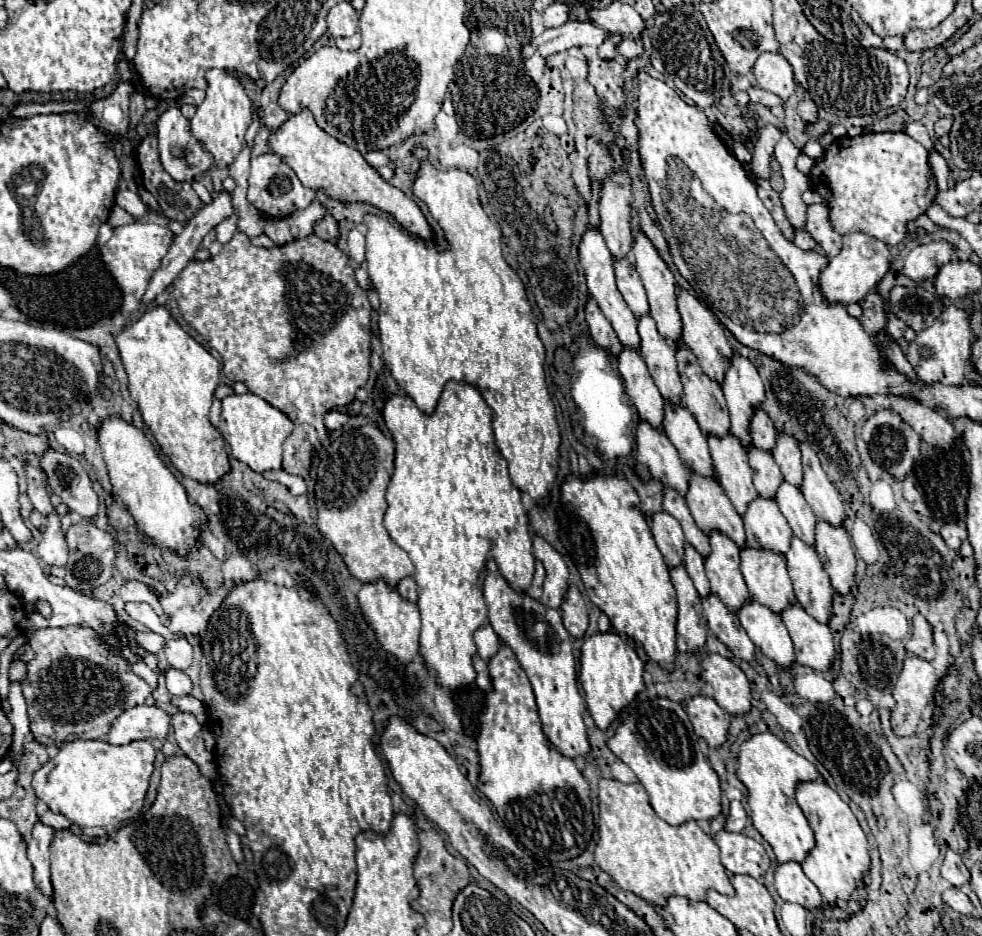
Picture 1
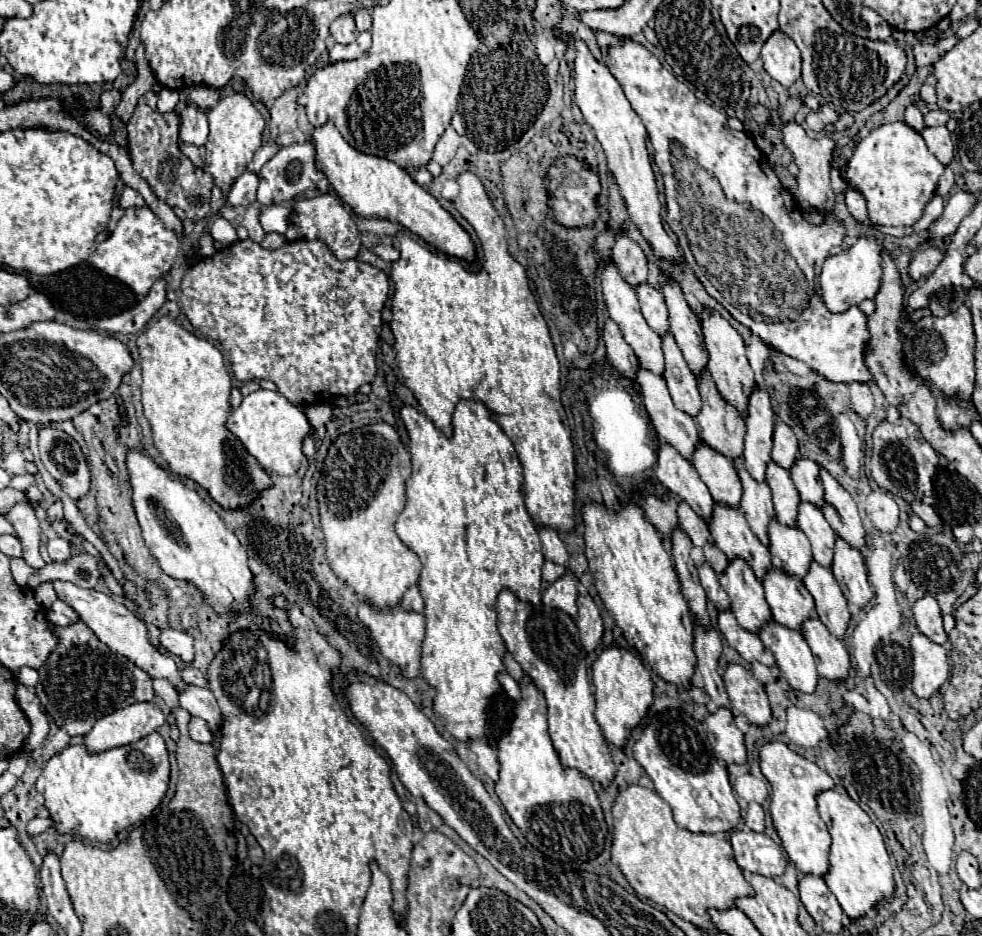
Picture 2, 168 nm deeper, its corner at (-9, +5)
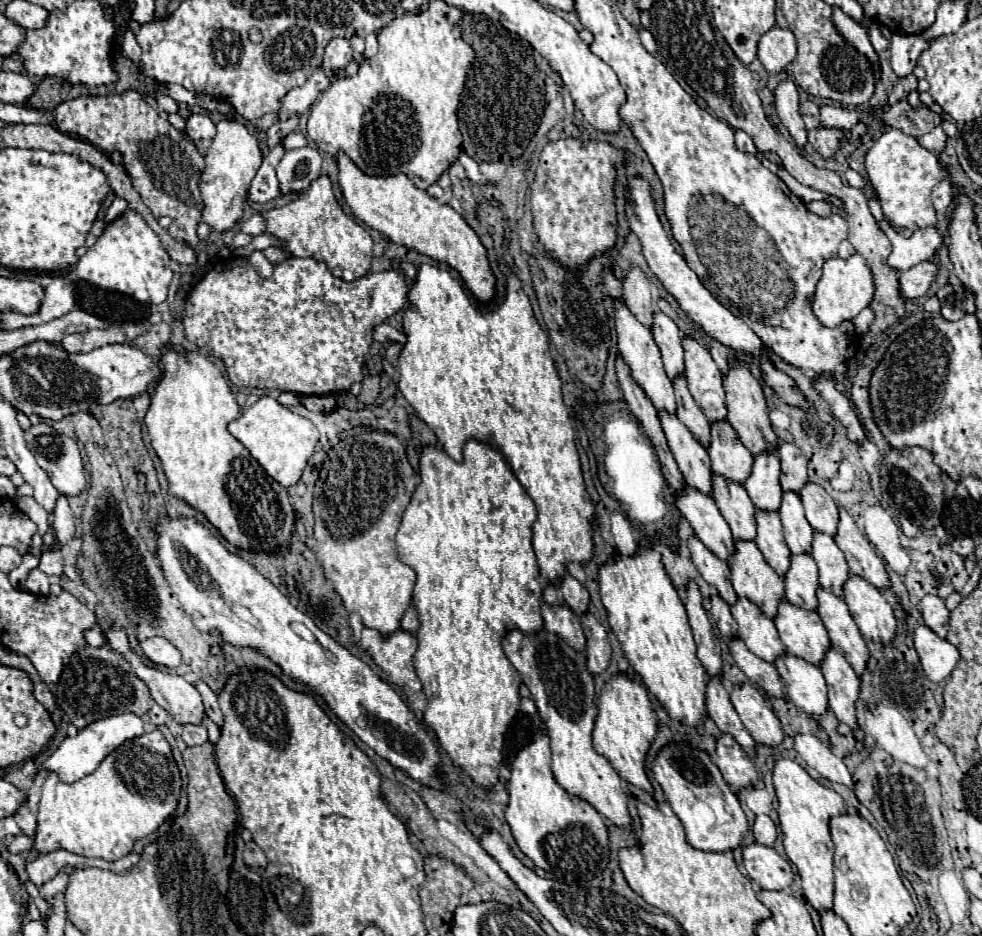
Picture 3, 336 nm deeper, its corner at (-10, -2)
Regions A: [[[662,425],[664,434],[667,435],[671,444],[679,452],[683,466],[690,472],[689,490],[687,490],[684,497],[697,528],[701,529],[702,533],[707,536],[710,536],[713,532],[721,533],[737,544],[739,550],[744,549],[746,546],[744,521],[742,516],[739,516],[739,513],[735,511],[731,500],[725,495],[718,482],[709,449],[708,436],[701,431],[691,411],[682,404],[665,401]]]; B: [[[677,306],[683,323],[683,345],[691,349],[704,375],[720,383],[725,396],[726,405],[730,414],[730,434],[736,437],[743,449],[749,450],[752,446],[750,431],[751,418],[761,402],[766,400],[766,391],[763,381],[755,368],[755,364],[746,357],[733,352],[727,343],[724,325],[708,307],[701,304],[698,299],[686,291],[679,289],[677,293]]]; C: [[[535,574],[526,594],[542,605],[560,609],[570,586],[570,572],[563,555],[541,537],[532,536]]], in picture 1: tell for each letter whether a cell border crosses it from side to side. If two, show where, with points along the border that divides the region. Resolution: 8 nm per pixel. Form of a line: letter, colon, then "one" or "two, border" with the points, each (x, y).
A: two, border (690, 473), (694, 472), (701, 476), (716, 477)
B: two, border (734, 353), (727, 369), (721, 384)
C: two, border (536, 560), (542, 564), (545, 572), (542, 592), (538, 600)

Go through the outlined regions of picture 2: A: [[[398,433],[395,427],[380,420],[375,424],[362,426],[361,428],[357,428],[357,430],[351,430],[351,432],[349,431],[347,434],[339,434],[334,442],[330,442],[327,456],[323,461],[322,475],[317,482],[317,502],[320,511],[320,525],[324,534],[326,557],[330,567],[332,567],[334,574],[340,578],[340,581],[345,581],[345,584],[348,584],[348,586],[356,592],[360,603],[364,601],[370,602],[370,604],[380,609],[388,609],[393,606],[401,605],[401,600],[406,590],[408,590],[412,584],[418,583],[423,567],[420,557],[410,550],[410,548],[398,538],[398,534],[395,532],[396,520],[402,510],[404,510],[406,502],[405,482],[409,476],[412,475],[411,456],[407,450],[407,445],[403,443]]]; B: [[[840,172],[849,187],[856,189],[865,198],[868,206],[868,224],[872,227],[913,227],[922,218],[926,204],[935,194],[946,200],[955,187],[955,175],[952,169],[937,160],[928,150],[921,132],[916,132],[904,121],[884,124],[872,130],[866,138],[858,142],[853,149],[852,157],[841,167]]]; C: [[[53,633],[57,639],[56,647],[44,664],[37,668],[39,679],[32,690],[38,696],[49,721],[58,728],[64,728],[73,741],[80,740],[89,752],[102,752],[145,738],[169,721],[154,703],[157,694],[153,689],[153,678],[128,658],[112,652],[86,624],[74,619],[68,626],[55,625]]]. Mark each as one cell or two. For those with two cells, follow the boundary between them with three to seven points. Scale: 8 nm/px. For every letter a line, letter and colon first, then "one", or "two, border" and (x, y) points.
A: one
B: two, border (946, 167), (938, 178), (935, 189), (937, 193)
C: two, border (153, 703), (151, 701), (139, 701), (116, 709), (101, 717), (80, 739)

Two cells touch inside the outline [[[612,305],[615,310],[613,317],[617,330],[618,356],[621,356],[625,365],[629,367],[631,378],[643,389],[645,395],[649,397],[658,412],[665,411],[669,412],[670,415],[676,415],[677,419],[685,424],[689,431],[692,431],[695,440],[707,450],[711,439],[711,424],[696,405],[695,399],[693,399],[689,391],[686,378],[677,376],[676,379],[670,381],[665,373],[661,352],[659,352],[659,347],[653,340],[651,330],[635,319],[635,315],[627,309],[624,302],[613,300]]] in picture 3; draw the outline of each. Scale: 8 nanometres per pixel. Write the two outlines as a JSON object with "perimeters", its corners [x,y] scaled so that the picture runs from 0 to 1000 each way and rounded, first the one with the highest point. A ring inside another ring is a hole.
{"perimeters":[[[[624,321],[623,326],[626,331],[624,339],[628,353],[629,380],[632,380],[636,390],[641,392],[643,404],[655,416],[657,422],[661,424],[663,431],[667,434],[667,437],[670,440],[677,439],[681,440],[682,443],[688,443],[686,413],[684,407],[682,407],[677,399],[673,376],[671,376],[671,371],[669,371],[665,363],[663,353],[647,341],[647,337],[638,330],[635,323]]],[[[689,402],[684,407],[688,425],[688,446],[698,453],[698,456],[705,460],[706,467],[714,476],[720,481],[724,469],[724,453],[718,442],[709,433],[706,426],[699,404]]]]}

